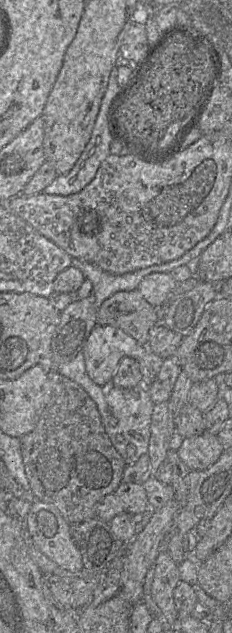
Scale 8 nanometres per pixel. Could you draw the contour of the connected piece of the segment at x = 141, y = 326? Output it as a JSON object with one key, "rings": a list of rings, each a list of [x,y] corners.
{"rings":[[[136,289],[120,291],[97,310],[97,325],[110,325],[123,330],[141,345],[148,344],[149,330],[161,322],[161,311],[150,305]]]}

